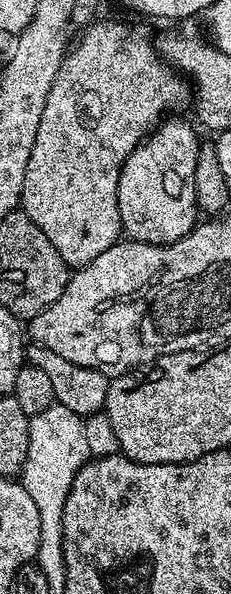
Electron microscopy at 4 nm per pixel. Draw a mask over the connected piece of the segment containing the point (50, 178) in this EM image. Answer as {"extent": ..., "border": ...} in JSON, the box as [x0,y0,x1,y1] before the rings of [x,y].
{"extent":[21,20,193,268],"border":[[[96,20],[82,31],[79,43],[72,45],[67,53],[63,55],[63,63],[57,72],[57,80],[53,80],[53,88],[49,88],[49,96],[45,100],[45,112],[41,112],[41,125],[37,128],[37,140],[33,140],[33,152],[29,152],[29,164],[25,168],[25,184],[23,185],[23,197],[21,199],[21,209],[49,236],[49,244],[57,248],[61,260],[69,268],[88,266],[105,248],[112,246],[114,242],[120,241],[123,234],[123,225],[119,215],[119,205],[117,204],[117,188],[119,187],[119,177],[121,168],[125,164],[127,157],[142,144],[143,139],[148,134],[155,131],[155,127],[164,121],[166,110],[179,110],[183,105],[190,103],[193,98],[193,90],[188,79],[184,75],[174,71],[162,58],[154,45],[147,43],[147,38],[143,34],[138,34],[135,30],[130,30],[123,22],[102,22]]]}

